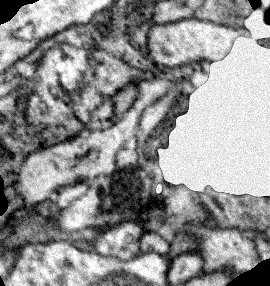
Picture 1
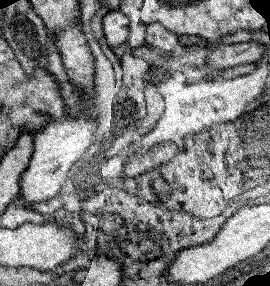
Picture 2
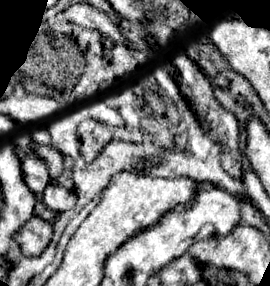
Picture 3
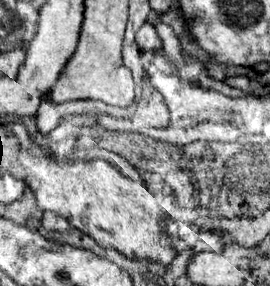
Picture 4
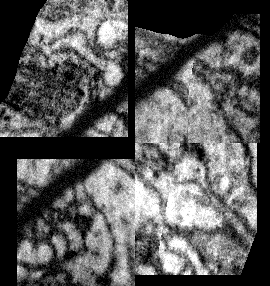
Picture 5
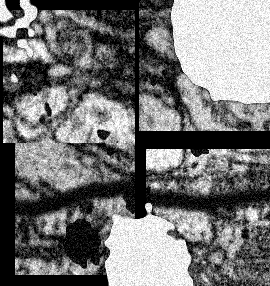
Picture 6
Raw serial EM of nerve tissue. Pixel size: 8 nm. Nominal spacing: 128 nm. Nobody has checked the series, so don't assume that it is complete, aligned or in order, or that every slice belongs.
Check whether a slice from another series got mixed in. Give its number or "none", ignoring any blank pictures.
none

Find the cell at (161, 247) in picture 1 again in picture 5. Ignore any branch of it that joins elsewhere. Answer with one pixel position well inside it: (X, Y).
(71, 230)

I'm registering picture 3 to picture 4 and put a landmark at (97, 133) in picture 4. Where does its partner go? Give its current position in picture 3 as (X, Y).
(154, 135)

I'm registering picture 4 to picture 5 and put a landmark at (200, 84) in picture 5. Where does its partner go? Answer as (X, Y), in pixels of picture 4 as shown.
(84, 222)

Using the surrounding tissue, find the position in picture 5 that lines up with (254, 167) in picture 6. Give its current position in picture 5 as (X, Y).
(49, 123)

